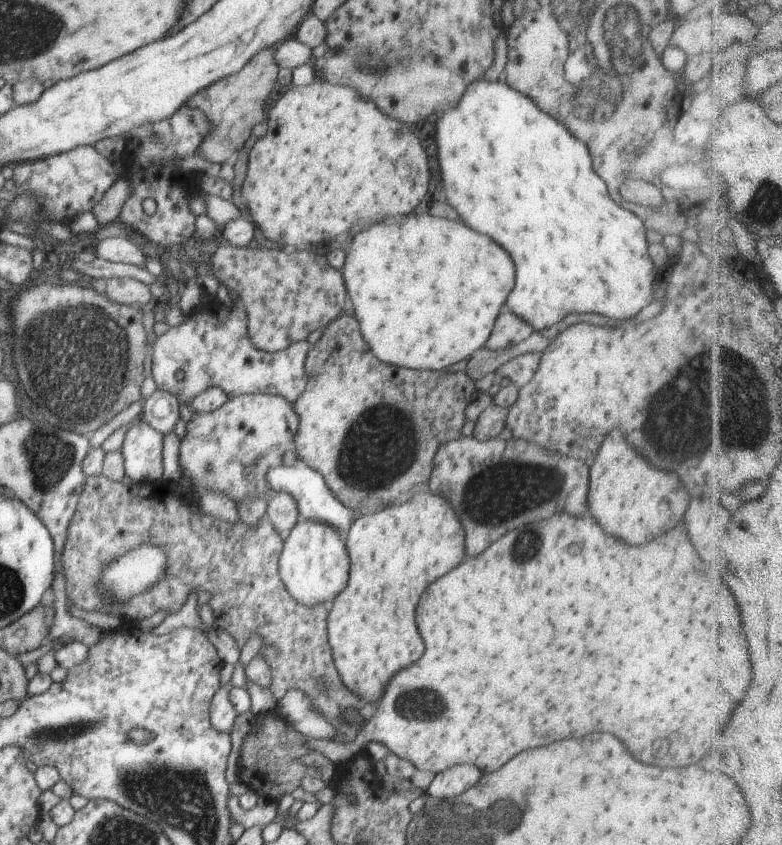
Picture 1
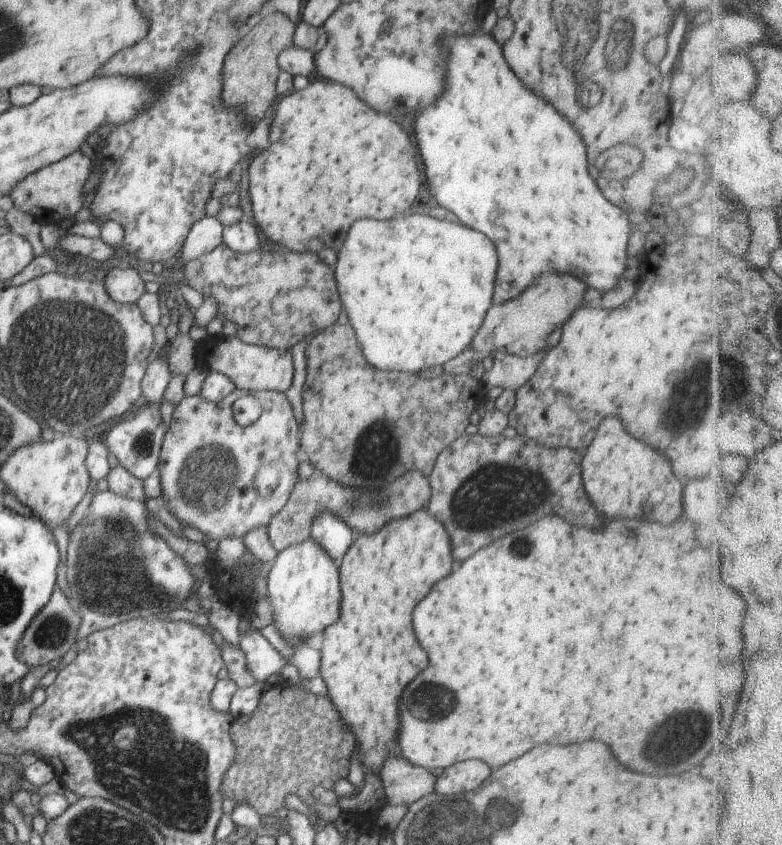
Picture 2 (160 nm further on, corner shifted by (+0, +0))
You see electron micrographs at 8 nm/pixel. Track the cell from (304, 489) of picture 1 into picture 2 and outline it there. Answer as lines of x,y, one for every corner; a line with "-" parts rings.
330,510
318,512
318,516
312,520
310,530
312,540
318,542
322,550
326,550
328,556
337,563
340,563
356,538
354,528
350,528
346,520
338,518

